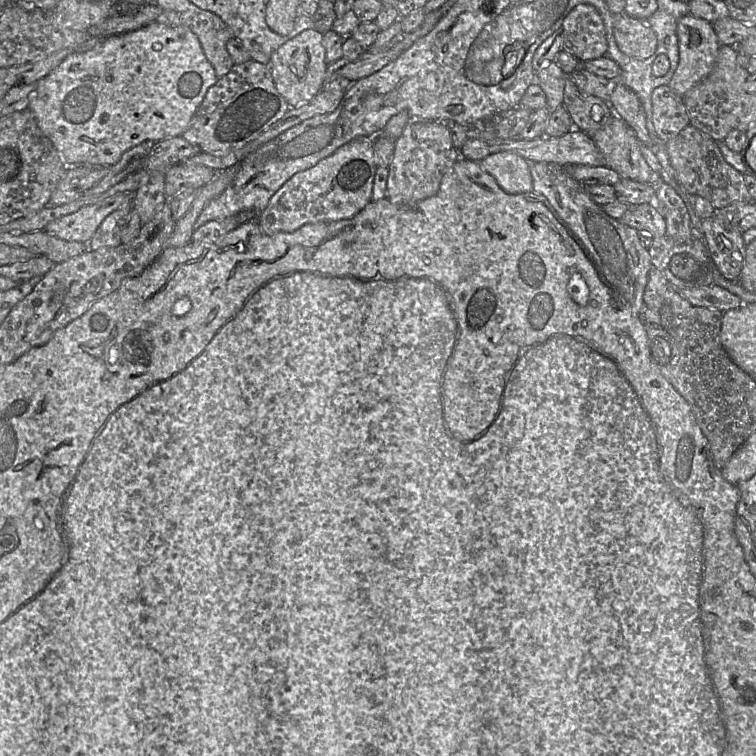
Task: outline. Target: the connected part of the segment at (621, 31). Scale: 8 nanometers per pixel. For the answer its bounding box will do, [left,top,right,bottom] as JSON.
[613,13,658,60]

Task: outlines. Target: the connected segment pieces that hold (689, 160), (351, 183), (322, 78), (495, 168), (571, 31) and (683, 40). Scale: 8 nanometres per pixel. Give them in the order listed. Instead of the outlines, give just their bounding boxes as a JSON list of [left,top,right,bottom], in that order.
[[666,124,752,209],[257,137,377,235],[268,29,326,107],[478,151,533,194],[562,4,608,62],[669,13,721,98]]

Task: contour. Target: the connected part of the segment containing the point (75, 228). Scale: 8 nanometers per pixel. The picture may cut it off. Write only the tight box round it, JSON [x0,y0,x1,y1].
[43,194,130,244]

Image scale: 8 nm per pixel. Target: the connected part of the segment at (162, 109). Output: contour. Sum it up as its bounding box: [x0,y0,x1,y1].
[28,22,218,167]

